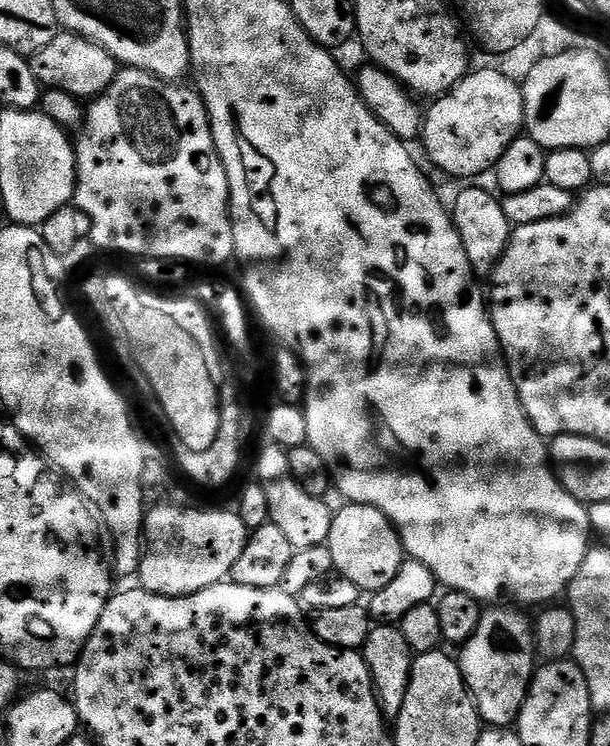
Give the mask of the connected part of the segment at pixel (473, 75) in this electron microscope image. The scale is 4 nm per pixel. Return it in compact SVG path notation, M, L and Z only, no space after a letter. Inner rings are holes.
M480 68L469 71L449 92L431 101L432 109L427 109L422 127L422 141L428 151L431 163L453 178L460 176L480 176L484 171L495 169L502 158L506 146L514 142L525 131L524 90L504 72L496 68Z

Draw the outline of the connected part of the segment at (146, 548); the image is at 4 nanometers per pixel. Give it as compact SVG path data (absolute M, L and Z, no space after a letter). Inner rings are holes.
M160 502L157 508L149 507L144 514L142 555L138 569L139 587L159 596L189 596L215 584L223 584L232 575L234 562L246 546L250 530L242 522L239 511L223 512L220 508L175 508Z

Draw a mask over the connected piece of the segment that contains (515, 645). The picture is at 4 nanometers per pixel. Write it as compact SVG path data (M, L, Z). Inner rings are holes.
M488 606L481 611L480 621L477 623L472 636L459 649L458 663L464 675L464 682L468 686L468 691L472 693L472 699L475 700L476 708L480 711L481 721L493 729L504 730L515 725L524 699L528 696L528 685L532 682L534 669L538 664L538 649L533 621L529 617L527 620L520 613L523 612L520 608L516 606L508 606L512 608L496 607L500 606Z

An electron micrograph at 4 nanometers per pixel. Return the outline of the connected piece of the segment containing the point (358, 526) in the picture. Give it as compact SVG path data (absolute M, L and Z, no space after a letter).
M348 502L344 508L335 512L327 546L333 569L339 575L350 578L350 582L354 582L354 586L358 586L364 594L382 590L382 586L386 586L386 582L392 581L394 574L398 574L406 559L396 525L388 521L382 510L369 504Z

